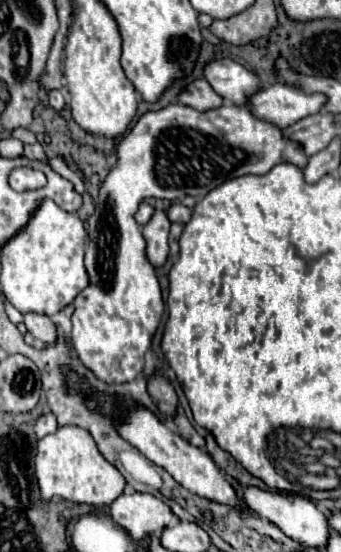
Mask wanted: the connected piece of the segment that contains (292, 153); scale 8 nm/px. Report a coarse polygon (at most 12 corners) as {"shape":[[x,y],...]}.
{"shape":[[168,104],[116,142],[72,344],[142,374],[164,302],[134,220],[300,146],[242,106]]}

